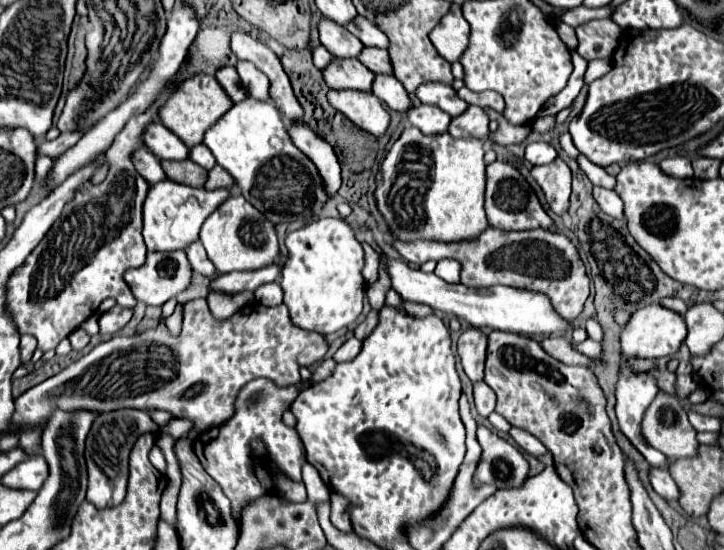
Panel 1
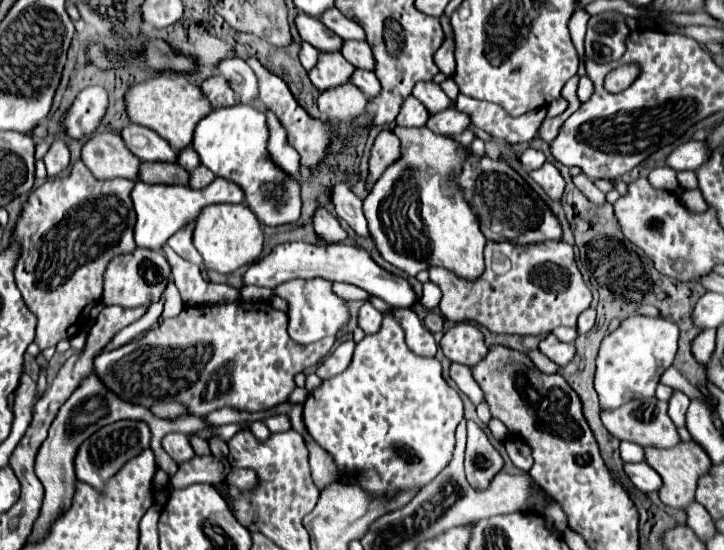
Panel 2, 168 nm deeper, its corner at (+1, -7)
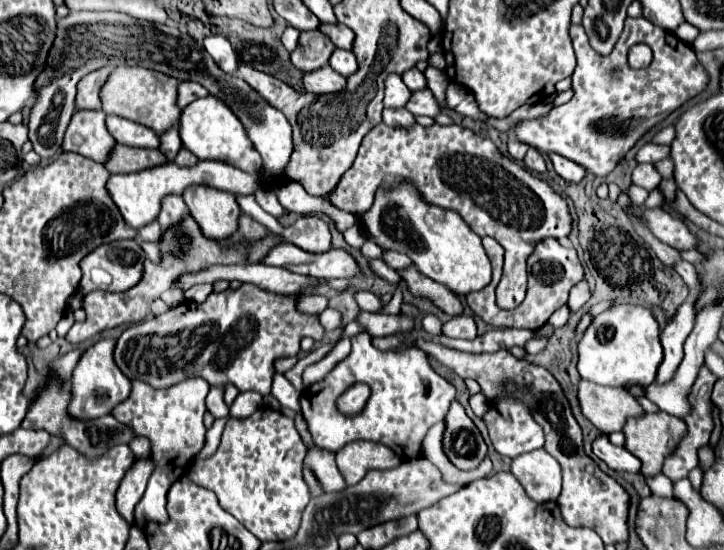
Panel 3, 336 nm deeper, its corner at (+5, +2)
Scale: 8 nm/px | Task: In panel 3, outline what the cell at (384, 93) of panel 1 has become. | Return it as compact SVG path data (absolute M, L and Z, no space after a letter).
M336 49L336 51L330 55L328 65L330 65L334 71L338 71L340 75L344 75L344 77L352 75L352 73L356 71L356 67L358 67L356 57L352 55L352 51L344 51L344 49Z

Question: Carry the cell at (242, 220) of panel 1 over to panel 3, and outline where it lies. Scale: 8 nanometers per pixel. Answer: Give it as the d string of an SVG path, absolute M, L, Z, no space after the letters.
M192 185L182 193L182 197L204 235L222 241L236 231L240 207L232 193L216 191L214 187Z

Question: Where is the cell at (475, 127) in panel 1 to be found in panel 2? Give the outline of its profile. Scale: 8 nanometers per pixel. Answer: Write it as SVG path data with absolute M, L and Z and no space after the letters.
M448 108L448 112L430 116L426 126L440 136L454 136L454 134L462 134L466 128L470 128L472 120L468 114L458 112L456 108Z

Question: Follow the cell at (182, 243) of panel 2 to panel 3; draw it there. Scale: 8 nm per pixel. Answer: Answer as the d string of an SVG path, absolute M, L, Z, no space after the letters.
M166 195L162 199L160 213L158 213L156 221L164 229L164 227L170 227L172 223L176 223L176 219L184 219L184 215L188 215L188 207L186 207L184 199L180 195Z

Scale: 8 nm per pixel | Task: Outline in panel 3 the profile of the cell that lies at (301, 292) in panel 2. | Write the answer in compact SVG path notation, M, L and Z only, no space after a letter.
M329 306L319 314L319 321L326 331L343 327L340 312Z

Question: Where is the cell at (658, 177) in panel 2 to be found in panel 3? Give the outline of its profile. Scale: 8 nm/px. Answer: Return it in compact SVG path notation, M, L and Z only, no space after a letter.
M636 165L632 171L632 185L644 187L648 191L652 191L656 187L656 183L660 183L660 175L652 165Z

